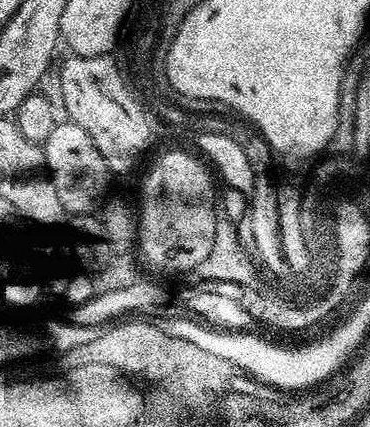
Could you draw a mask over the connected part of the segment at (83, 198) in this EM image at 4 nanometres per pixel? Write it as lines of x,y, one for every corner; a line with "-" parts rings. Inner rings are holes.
59,122
42,149
43,157
47,160
47,175
57,190
57,198
61,198
61,206
71,214
94,213
104,199
109,169
105,158
101,158
101,150
93,146
93,138
89,138
81,126

